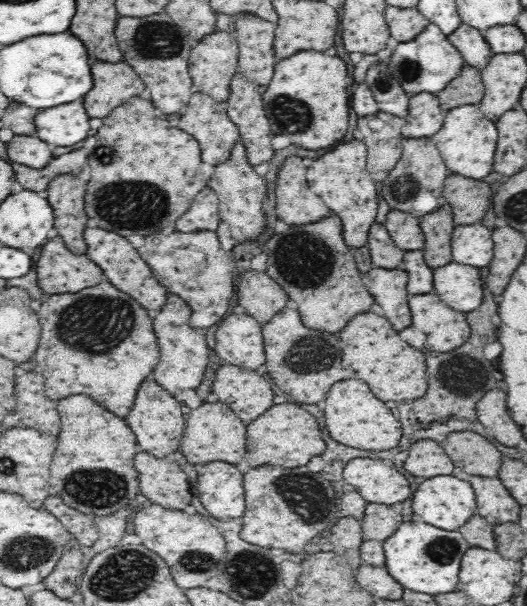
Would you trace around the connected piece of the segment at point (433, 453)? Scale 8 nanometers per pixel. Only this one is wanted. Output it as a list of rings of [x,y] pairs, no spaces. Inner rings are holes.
[[[419,440],[409,448],[409,458],[405,462],[405,470],[413,476],[439,476],[439,474],[451,474],[453,462],[443,452],[444,448],[434,440]]]

